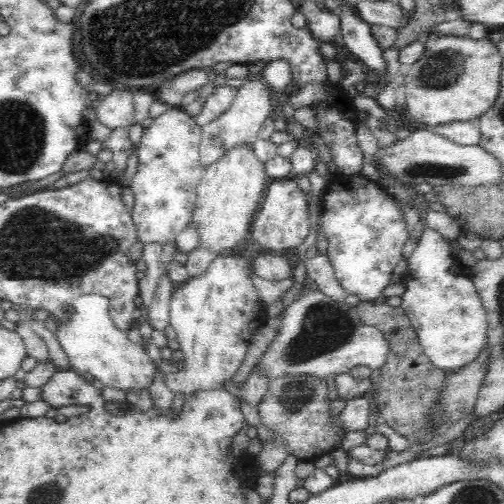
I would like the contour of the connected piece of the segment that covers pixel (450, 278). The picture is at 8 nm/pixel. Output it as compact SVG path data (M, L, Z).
M424 226L424 230L419 237L417 246L412 250L412 254L408 259L408 282L405 288L406 292L401 295L401 307L406 311L406 315L418 336L420 345L422 346L424 353L426 353L426 356L432 361L432 365L440 368L443 372L448 373L449 371L459 370L466 366L466 364L469 364L468 362L472 362L472 360L478 356L478 353L483 350L487 341L487 319L485 311L483 310L480 297L478 297L478 293L476 293L477 290L472 282L472 278L468 276L468 268L457 260L457 253L452 250L451 243L445 240L437 231L434 231L428 226Z

